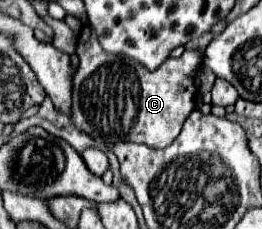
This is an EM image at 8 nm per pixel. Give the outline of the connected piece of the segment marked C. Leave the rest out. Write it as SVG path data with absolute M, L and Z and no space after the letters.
M84 25L78 35L78 57L80 57L80 67L72 79L74 85L72 85L70 117L80 131L90 135L96 143L114 145L122 141L132 141L132 143L146 143L148 147L154 149L164 149L178 137L184 119L194 109L194 99L196 99L194 77L200 67L200 55L196 51L184 51L182 57L178 59L170 57L156 71L148 71L130 57L104 53L98 43L98 37L94 35L94 29L90 25Z

